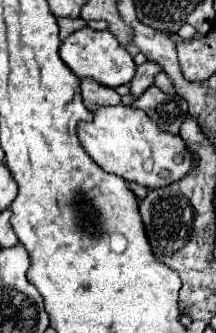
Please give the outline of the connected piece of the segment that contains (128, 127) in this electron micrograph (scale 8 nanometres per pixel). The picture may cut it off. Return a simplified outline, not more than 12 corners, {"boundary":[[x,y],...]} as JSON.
{"boundary":[[131,106],[77,128],[109,174],[145,188],[197,164],[179,134]]}

